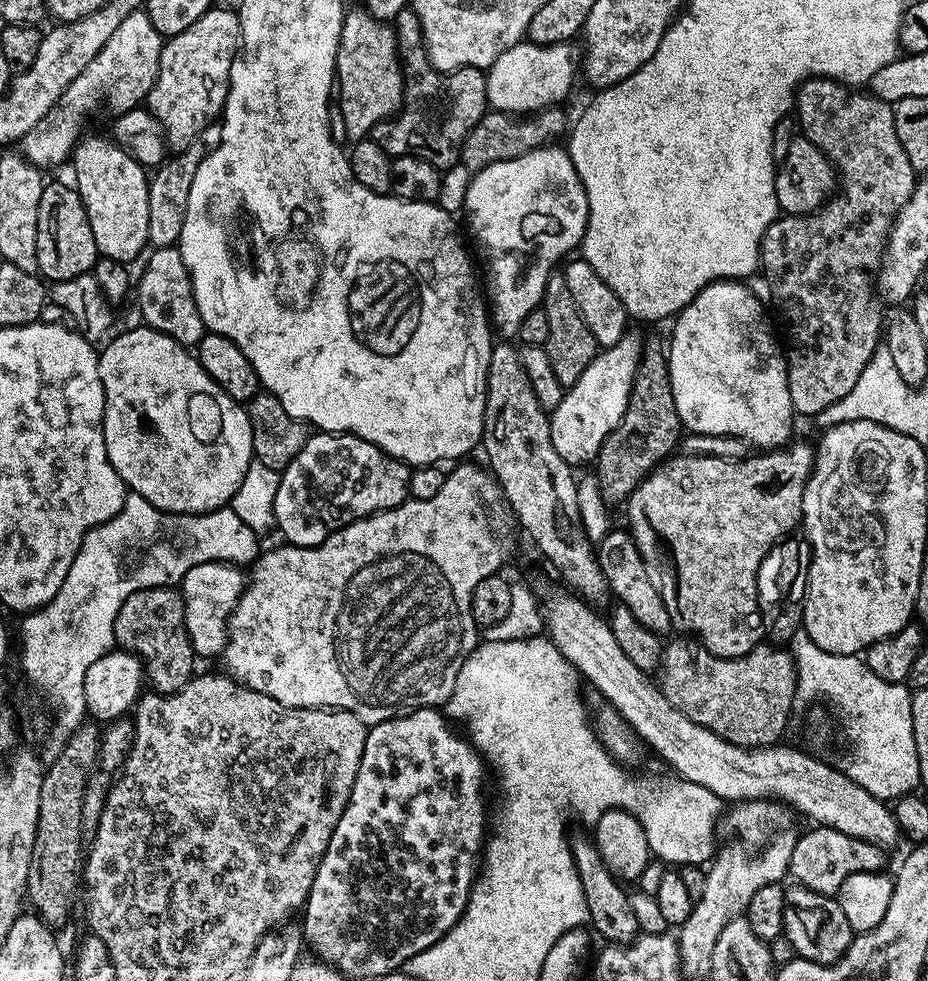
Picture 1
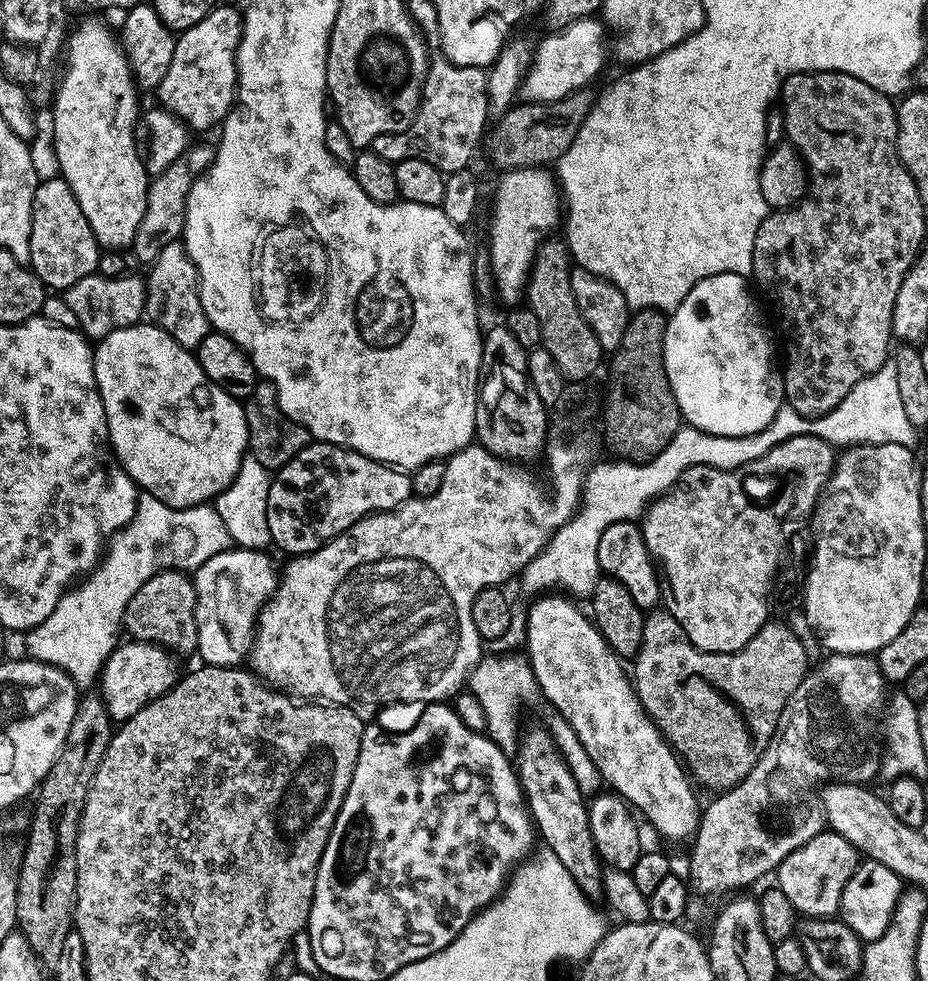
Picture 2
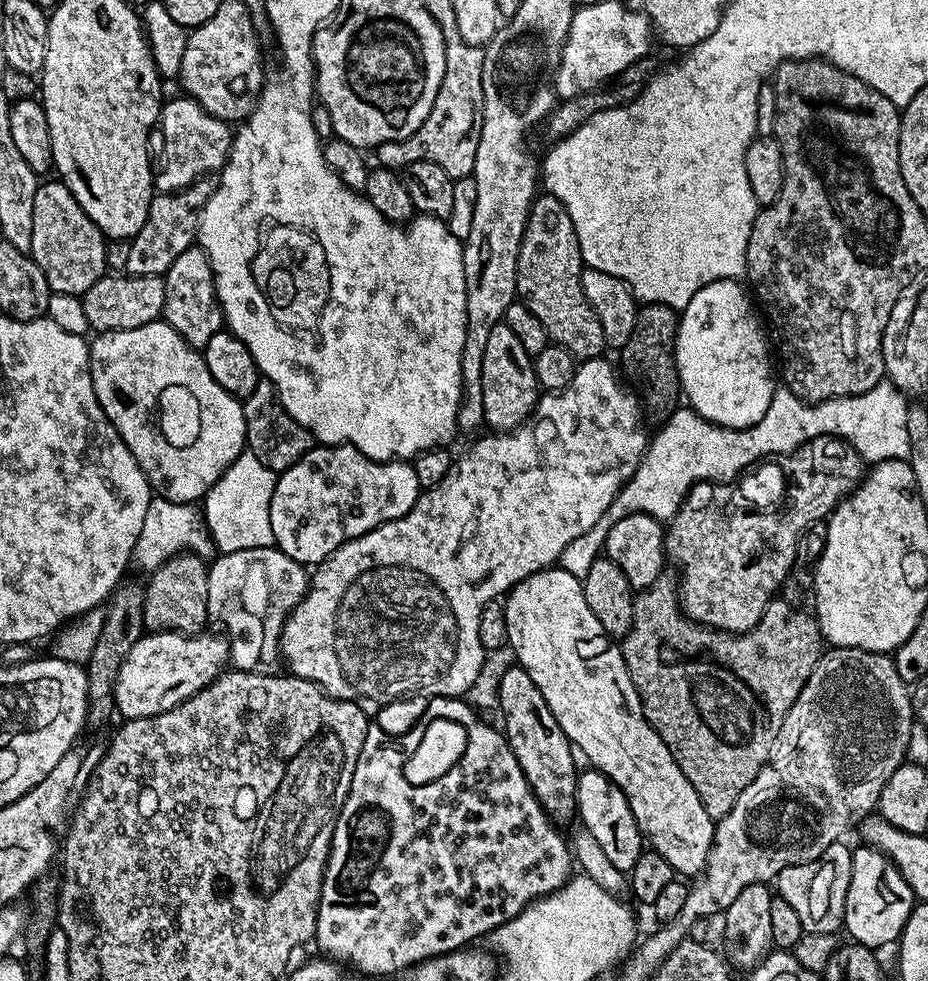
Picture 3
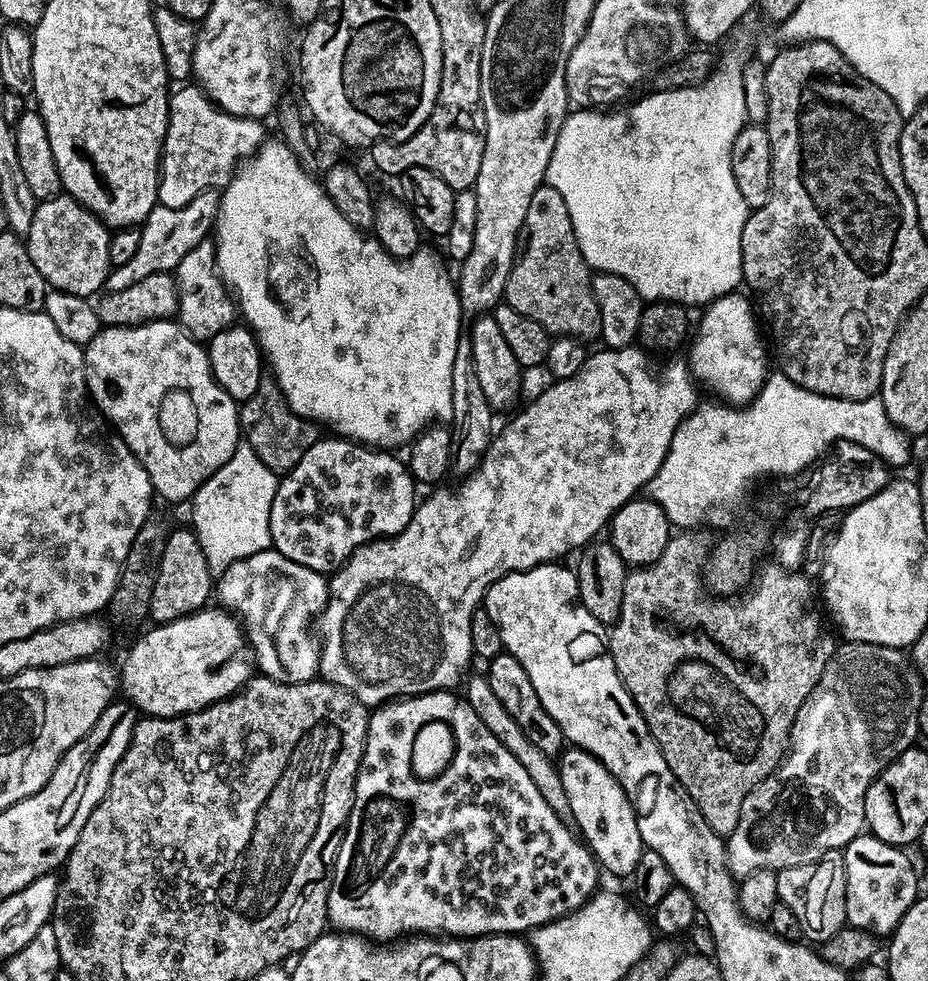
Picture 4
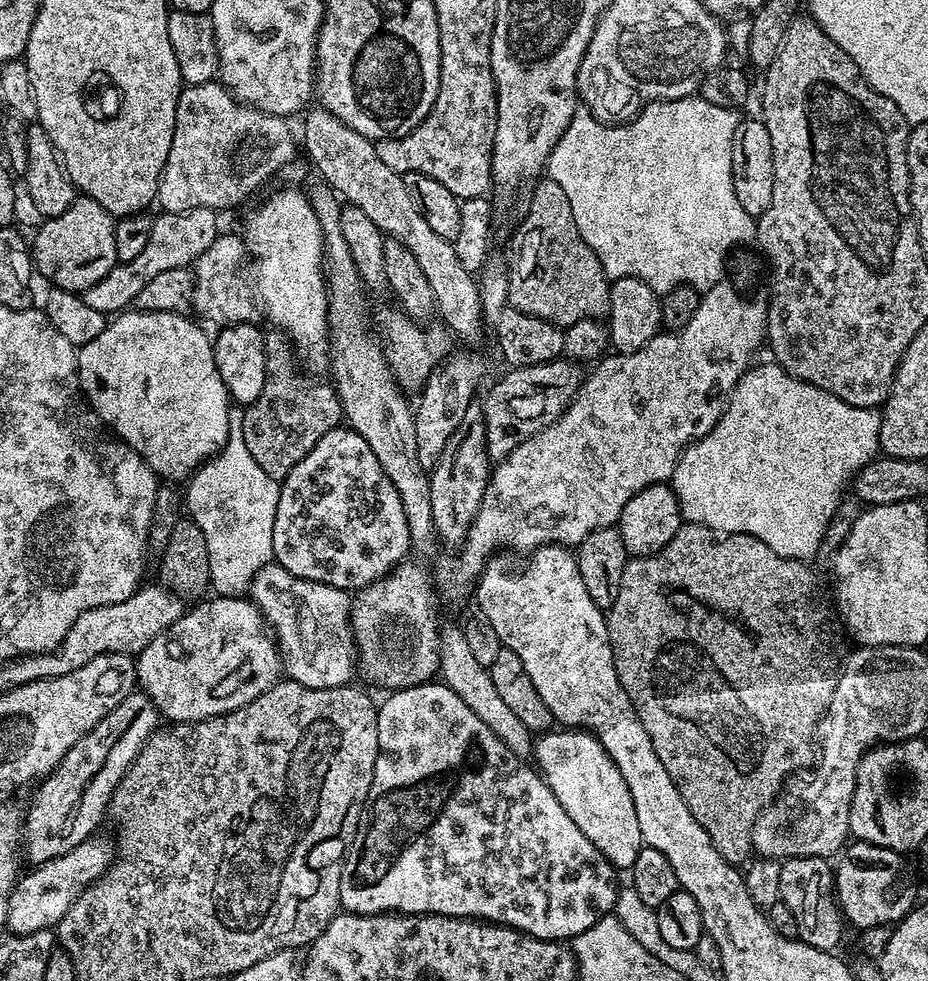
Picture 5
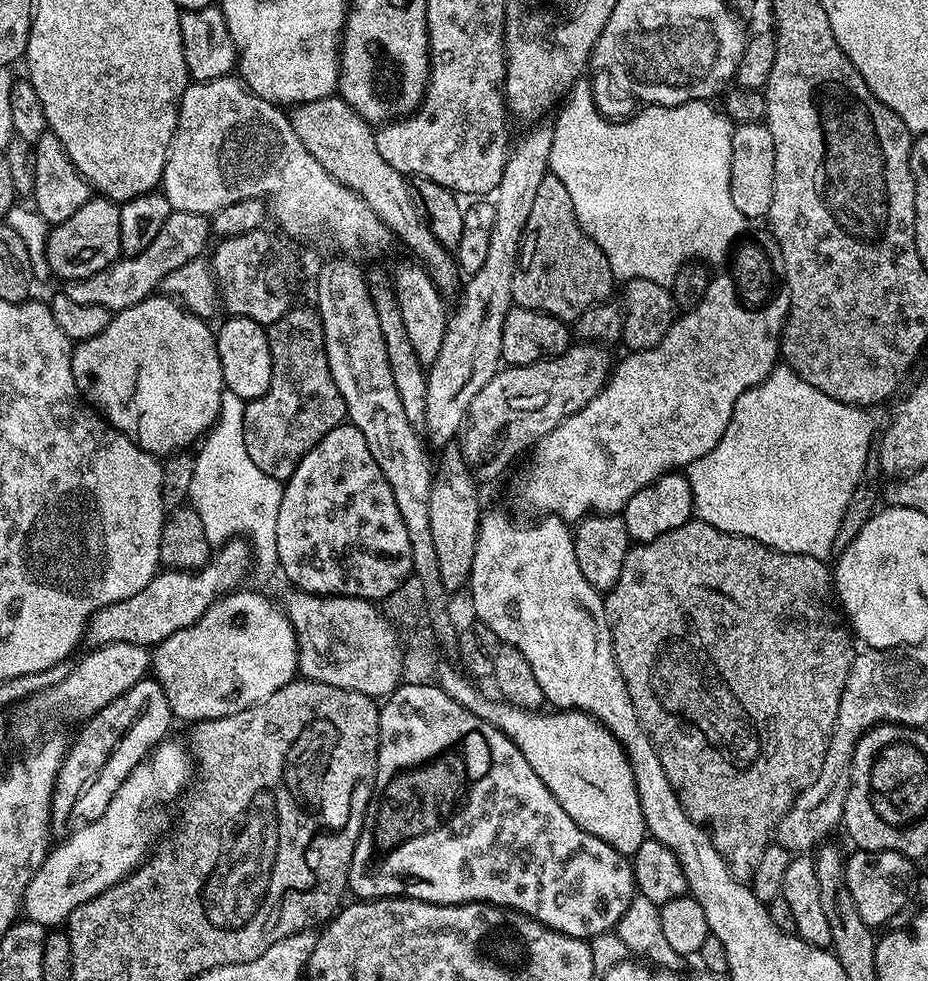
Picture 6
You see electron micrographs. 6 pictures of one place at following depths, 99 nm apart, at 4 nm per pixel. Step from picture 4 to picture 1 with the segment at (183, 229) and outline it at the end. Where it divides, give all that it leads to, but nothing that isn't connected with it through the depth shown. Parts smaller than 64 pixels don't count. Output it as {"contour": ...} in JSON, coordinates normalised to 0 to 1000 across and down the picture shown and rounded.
{"contour":[[[225,124],[207,148],[191,154],[186,161],[178,162],[171,172],[163,176],[159,186],[159,209],[162,210],[162,230],[159,247],[165,254],[183,253],[193,246],[196,239],[196,226],[200,226],[200,206],[205,206],[205,190],[209,190],[209,177],[213,169],[224,160],[227,152],[237,145],[239,125]]]}

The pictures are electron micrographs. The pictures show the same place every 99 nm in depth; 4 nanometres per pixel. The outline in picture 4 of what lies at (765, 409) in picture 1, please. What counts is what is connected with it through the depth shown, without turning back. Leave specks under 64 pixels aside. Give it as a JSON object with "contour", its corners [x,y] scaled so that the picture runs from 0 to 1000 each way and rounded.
{"contour":[[[796,297],[783,298],[755,317],[759,319],[754,322],[754,331],[751,334],[749,331],[748,341],[744,347],[746,360],[739,363],[739,370],[746,377],[747,388],[754,393],[760,391],[772,403],[768,405],[775,406],[786,414],[808,411],[819,401],[823,385],[830,379],[830,374],[828,375],[830,359],[825,354],[820,331],[813,321],[811,307],[809,310],[804,303],[797,301]]]}

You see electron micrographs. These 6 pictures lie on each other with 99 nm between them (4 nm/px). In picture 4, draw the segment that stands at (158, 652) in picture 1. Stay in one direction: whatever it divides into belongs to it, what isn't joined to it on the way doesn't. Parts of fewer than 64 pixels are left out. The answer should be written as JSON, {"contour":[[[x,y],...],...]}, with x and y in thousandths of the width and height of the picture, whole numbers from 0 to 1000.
{"contour":[[[198,538],[192,539],[191,542],[190,539],[182,541],[181,551],[175,561],[170,593],[166,593],[166,606],[162,610],[159,623],[161,629],[168,636],[178,636],[214,624],[231,608],[231,584],[222,573],[222,565],[218,565],[218,557],[210,542]]]}

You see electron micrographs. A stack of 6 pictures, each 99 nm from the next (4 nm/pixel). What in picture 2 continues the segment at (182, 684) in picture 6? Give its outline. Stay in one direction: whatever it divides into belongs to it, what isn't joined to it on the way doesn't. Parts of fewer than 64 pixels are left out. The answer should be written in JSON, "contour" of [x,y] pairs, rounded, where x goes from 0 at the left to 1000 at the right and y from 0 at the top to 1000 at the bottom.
{"contour":[[[130,654],[119,667],[119,671],[112,676],[112,682],[106,688],[106,704],[112,712],[112,719],[116,721],[116,729],[122,735],[133,736],[149,728],[163,714],[170,713],[185,702],[192,692],[192,684],[185,678],[186,666],[180,661],[171,661],[168,656],[152,656],[150,654]]]}

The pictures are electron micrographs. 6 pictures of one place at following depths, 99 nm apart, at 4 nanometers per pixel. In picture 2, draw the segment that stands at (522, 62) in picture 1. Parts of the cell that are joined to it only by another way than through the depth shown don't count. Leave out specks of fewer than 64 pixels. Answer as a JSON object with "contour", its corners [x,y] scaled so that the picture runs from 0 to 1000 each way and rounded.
{"contour":[[[635,18],[619,22],[613,29],[591,35],[586,42],[575,49],[573,65],[565,77],[563,98],[566,103],[580,105],[601,104],[616,94],[633,90],[651,65],[651,33],[653,29],[645,19]]]}

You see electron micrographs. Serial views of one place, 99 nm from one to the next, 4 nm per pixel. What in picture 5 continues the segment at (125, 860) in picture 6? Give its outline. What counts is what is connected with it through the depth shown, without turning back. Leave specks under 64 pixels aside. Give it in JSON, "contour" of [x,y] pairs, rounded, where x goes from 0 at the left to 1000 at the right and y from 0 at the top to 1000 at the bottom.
{"contour":[[[120,855],[91,856],[80,866],[67,871],[48,881],[40,881],[27,888],[17,898],[9,916],[8,949],[15,954],[37,952],[37,948],[59,947],[75,924],[93,906],[112,891],[123,876],[123,860]]]}

